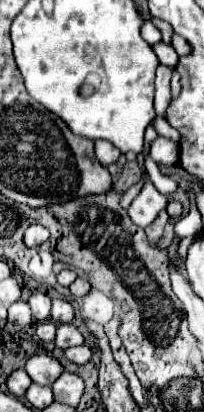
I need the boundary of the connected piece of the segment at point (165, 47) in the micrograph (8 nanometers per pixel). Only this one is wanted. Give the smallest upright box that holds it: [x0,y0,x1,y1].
[153,43,177,67]

